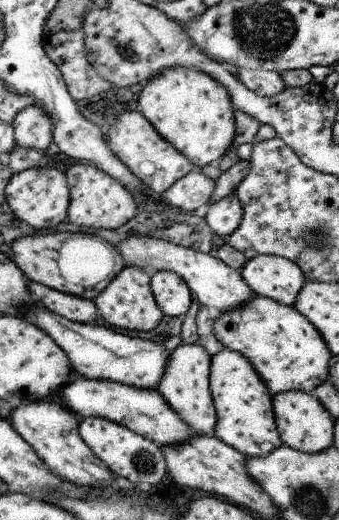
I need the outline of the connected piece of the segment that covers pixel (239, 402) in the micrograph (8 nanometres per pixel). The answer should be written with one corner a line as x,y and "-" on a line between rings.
223,348
212,356
211,393
216,409
214,435
244,456
265,457
282,446
273,409
273,393
255,371
251,362
239,352

